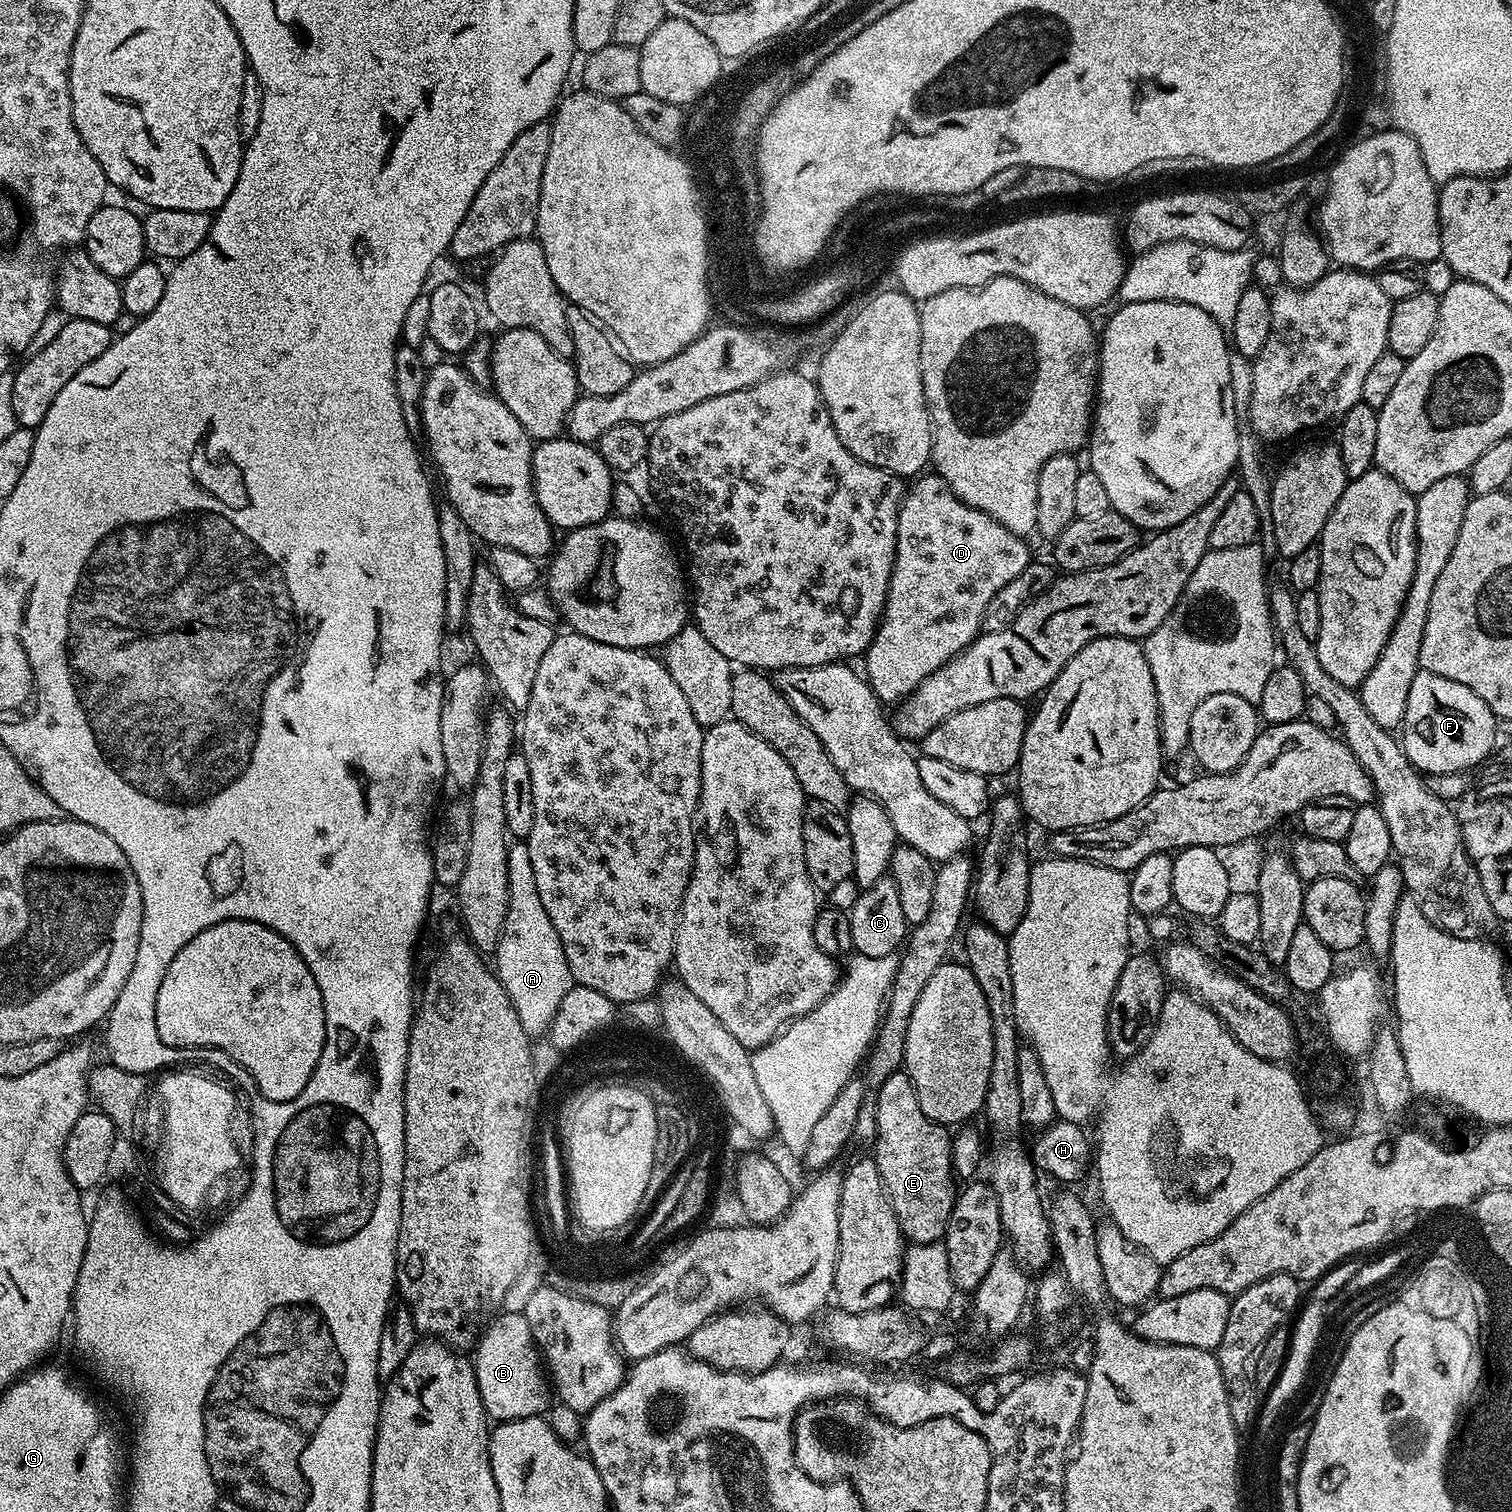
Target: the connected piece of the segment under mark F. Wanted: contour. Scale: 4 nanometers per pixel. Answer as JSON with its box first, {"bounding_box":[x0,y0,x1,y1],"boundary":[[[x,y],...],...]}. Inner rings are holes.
{"bounding_box":[1402,670,1494,776],"boundary":[[[1423,670],[1417,672],[1410,694],[1406,698],[1406,714],[1402,725],[1402,747],[1412,767],[1428,776],[1454,774],[1461,770],[1469,770],[1480,764],[1492,752],[1492,723],[1494,717],[1490,706],[1482,702],[1474,694],[1474,690],[1461,688],[1458,682],[1442,679],[1438,674],[1430,674]]]}

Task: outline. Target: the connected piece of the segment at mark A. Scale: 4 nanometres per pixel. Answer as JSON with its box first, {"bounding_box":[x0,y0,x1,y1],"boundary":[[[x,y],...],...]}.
{"bounding_box":[494,842,574,1038],"boundary":[[[516,842],[508,850],[508,905],[506,922],[500,931],[500,941],[494,953],[494,971],[502,986],[518,1010],[518,1022],[529,1038],[543,1037],[552,1025],[552,1019],[562,998],[574,987],[566,954],[562,954],[562,942],[550,914],[538,898],[538,886],[534,883],[534,865],[530,862],[527,843]]]}

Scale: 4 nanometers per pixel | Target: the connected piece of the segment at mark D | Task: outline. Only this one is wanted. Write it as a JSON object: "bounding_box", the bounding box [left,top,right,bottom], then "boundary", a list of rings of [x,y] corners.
{"bounding_box":[862,474,1030,705],"boundary":[[[921,474],[907,485],[898,510],[896,557],[884,614],[876,628],[876,637],[862,657],[863,675],[881,705],[899,705],[922,681],[930,678],[934,670],[946,666],[950,658],[966,650],[966,646],[980,635],[990,598],[994,598],[1006,582],[1014,582],[1030,562],[1028,548],[1024,544],[1027,544],[1025,537],[1015,536],[1002,526],[1002,522],[990,518],[990,514],[957,498],[942,477]]]}

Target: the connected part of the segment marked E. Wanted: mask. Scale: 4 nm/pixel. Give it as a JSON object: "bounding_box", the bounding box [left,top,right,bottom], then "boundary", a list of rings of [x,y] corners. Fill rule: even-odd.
{"bounding_box":[874,1070,958,1244],"boundary":[[[901,1070],[890,1074],[890,1078],[886,1078],[886,1082],[882,1082],[882,1086],[875,1089],[874,1095],[876,1097],[874,1159],[882,1174],[884,1188],[888,1191],[890,1206],[894,1206],[894,1218],[898,1218],[898,1226],[905,1241],[912,1244],[935,1244],[948,1228],[952,1201],[958,1195],[952,1170],[952,1136],[945,1125],[934,1122],[926,1118],[926,1114],[922,1114],[922,1106],[918,1106],[918,1094],[907,1072]]]}

